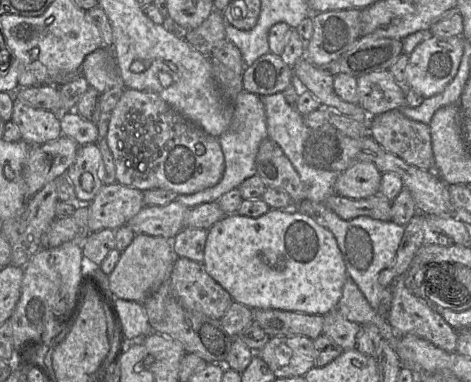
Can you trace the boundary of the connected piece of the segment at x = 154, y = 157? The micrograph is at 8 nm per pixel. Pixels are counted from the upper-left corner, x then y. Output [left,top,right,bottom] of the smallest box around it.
[106,90,225,195]

